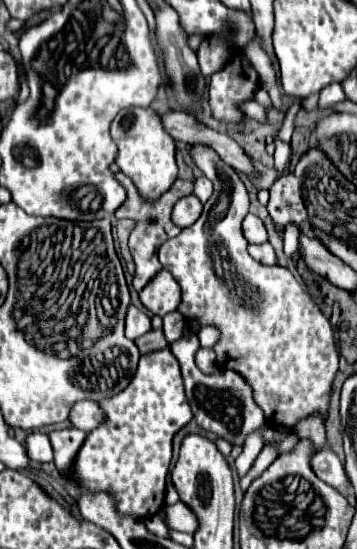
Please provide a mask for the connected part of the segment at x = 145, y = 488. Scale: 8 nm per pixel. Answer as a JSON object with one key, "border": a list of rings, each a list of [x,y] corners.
{"border":[[[169,348],[143,354],[131,384],[117,396],[101,400],[99,404],[107,420],[87,434],[65,488],[75,500],[79,498],[81,484],[91,492],[113,492],[121,514],[149,518],[165,504],[165,478],[171,462],[173,434],[193,418],[183,388],[183,376],[179,376],[179,362]]]}

